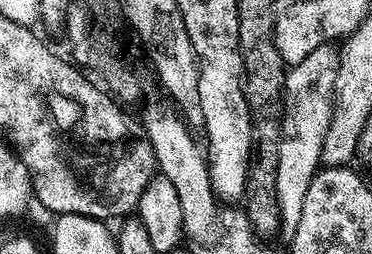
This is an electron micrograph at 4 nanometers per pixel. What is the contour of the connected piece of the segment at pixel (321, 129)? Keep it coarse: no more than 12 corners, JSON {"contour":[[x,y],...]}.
{"contour":[[341,51],[287,71],[276,174],[281,231],[300,222],[331,126]]}

